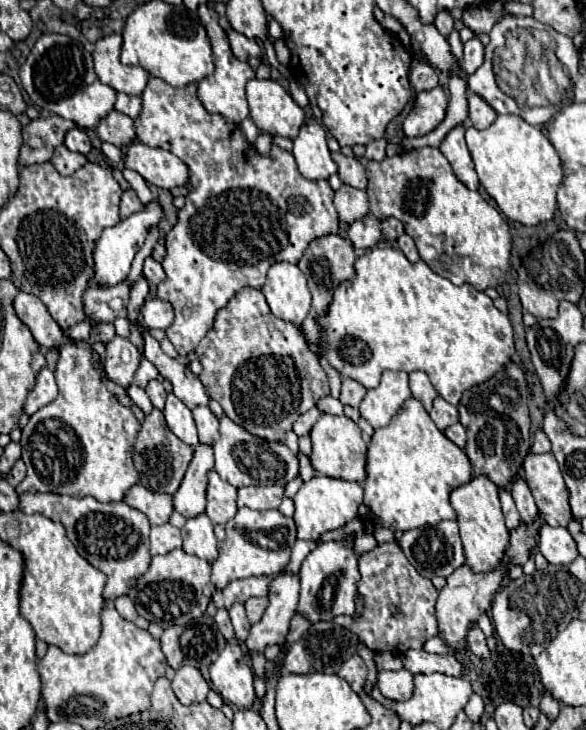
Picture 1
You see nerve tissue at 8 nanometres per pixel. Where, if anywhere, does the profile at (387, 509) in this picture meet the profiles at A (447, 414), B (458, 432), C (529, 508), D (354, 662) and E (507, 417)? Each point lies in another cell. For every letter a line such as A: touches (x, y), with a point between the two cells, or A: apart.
A: touches (434, 423)
B: touches (452, 441)
C: apart
D: apart
E: touches (469, 461)

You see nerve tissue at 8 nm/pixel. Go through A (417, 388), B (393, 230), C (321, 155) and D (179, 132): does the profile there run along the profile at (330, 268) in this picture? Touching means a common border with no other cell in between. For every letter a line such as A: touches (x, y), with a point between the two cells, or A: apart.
A: apart
B: apart
C: apart
D: touches (312, 241)

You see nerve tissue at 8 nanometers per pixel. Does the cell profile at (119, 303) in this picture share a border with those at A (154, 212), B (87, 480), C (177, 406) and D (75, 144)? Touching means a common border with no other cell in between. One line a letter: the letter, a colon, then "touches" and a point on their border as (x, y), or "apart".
A: touches (111, 286)
B: touches (105, 321)
C: apart
D: apart

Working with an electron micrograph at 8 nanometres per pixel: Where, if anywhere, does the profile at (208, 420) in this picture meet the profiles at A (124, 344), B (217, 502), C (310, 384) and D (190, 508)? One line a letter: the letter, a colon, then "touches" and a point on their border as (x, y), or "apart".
A: apart
B: apart
C: touches (199, 405)
D: touches (206, 444)

